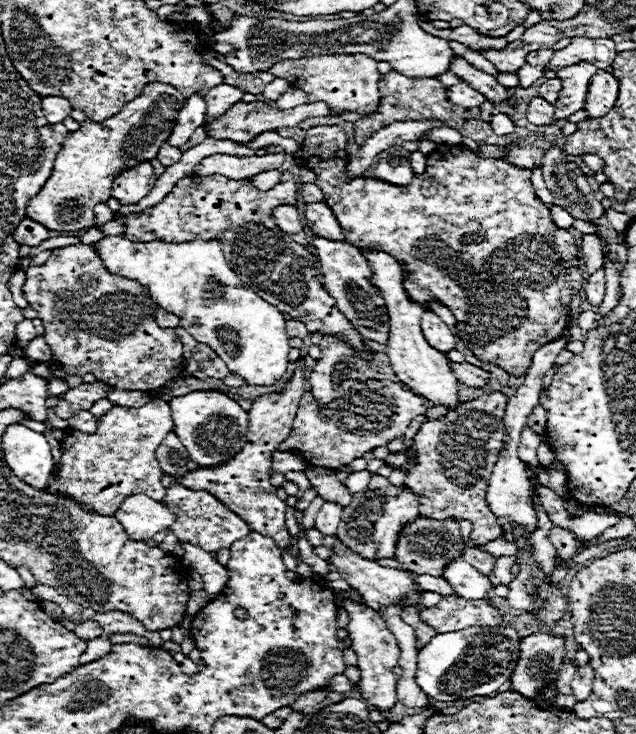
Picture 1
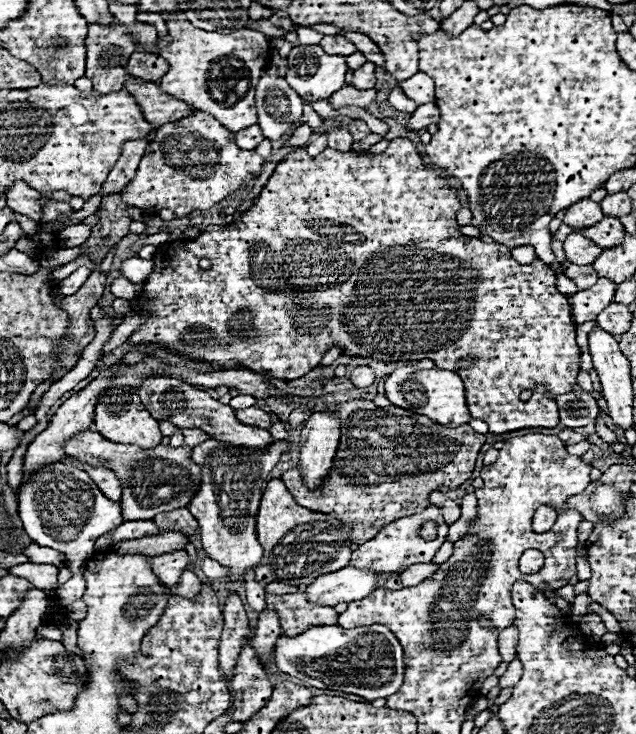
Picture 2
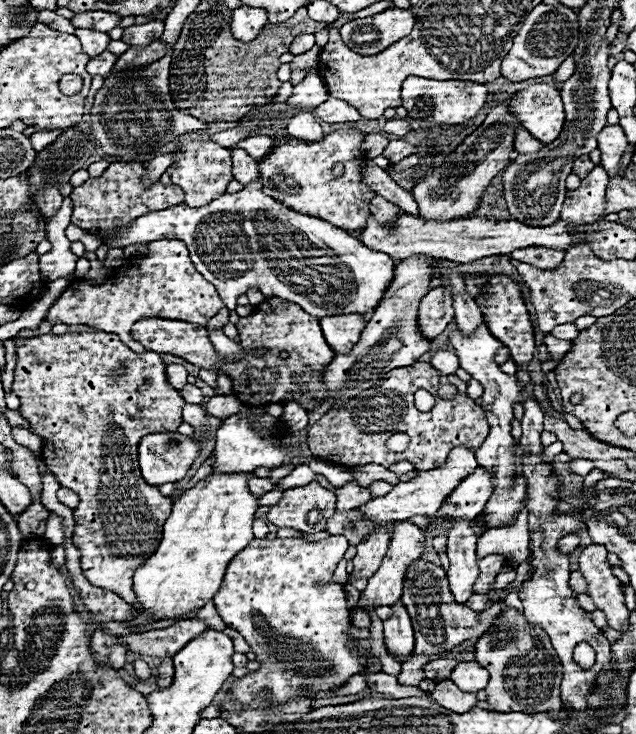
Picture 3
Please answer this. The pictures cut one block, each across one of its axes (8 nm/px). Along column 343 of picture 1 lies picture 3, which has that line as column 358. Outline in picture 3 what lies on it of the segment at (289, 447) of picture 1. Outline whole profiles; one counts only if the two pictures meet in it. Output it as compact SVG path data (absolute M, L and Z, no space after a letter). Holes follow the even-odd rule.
M416 362L412 366L394 368L372 388L356 396L356 400L350 400L344 408L326 412L314 426L310 426L310 452L314 456L344 464L348 468L364 464L382 464L388 468L394 462L408 460L418 470L434 470L444 466L450 450L456 446L466 446L472 452L476 452L490 432L490 428L486 426L486 412L472 398L468 398L468 382L460 380L456 374L448 376L448 382L456 382L456 396L452 400L440 398L440 378L442 374L428 362ZM420 388L426 388L436 396L436 406L430 412L418 412L414 408L414 392ZM396 432L406 432L410 436L410 446L400 454L394 454L386 448L386 440Z

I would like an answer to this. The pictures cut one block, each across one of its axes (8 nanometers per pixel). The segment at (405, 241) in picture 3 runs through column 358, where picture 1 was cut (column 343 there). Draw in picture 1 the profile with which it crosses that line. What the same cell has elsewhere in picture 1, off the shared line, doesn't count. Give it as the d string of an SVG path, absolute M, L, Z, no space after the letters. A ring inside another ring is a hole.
M324 202L306 204L302 208L302 212L304 212L306 224L310 226L310 230L316 236L328 236L328 240L344 240L342 228L328 204L324 204Z

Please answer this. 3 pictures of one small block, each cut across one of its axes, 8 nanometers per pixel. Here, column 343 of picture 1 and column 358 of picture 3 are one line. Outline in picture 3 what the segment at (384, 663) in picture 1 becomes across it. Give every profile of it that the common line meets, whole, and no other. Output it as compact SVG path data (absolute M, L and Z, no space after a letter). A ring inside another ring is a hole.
M396 522L394 524L394 532L392 532L392 540L390 540L390 548L388 548L380 568L368 578L368 588L362 592L358 608L366 610L364 604L370 604L372 608L392 606L402 596L404 574L406 574L408 566L412 566L416 560L420 560L422 550L424 550L424 542L426 542L426 536L416 524L412 524L412 522Z

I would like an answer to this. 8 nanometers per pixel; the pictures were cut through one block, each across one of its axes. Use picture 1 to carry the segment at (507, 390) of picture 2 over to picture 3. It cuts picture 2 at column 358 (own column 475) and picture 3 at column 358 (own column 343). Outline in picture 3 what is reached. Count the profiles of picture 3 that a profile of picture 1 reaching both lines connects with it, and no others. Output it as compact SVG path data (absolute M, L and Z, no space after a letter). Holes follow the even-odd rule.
M338 128L316 142L304 142L298 138L276 138L276 146L260 162L262 190L282 202L288 208L294 208L302 214L312 214L346 228L356 236L356 228L368 220L368 200L374 192L362 182L362 166L366 164L366 152L362 150L366 134L354 128ZM342 162L344 174L336 180L332 178L332 168Z

